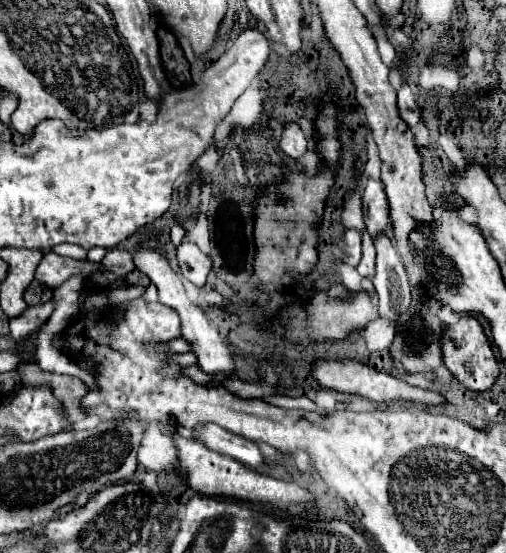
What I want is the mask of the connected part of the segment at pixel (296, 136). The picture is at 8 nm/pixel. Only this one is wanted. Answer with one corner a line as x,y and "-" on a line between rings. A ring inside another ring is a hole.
288,122
282,128
282,134
278,138
278,146
280,150
284,150
288,156
292,158
300,158
306,150
308,150
308,140
304,136
304,132
300,130
300,126
296,122

